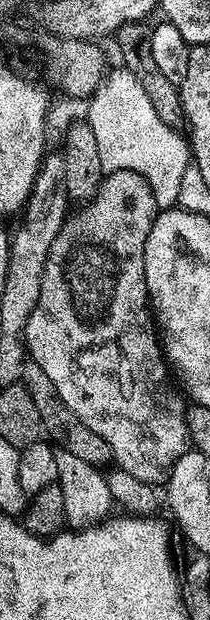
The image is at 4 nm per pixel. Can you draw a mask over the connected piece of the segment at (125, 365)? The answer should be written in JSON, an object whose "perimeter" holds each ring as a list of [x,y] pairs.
{"perimeter":[[[119,171],[104,177],[103,183],[94,198],[84,207],[85,212],[72,228],[71,234],[64,232],[57,236],[53,248],[49,252],[49,260],[45,264],[45,272],[41,280],[41,296],[37,300],[37,308],[33,308],[33,316],[29,316],[29,324],[23,333],[23,340],[27,344],[27,352],[32,363],[39,365],[39,370],[44,379],[57,388],[57,396],[69,404],[72,412],[85,424],[85,428],[93,428],[105,444],[109,444],[114,465],[120,470],[129,472],[137,480],[145,480],[152,484],[159,484],[166,479],[170,469],[181,455],[189,449],[187,437],[187,410],[183,406],[184,399],[180,391],[167,383],[169,367],[161,349],[157,327],[153,321],[151,307],[147,301],[147,285],[145,284],[145,240],[149,236],[151,226],[155,222],[157,207],[154,196],[147,181],[139,174],[131,171]]]}

